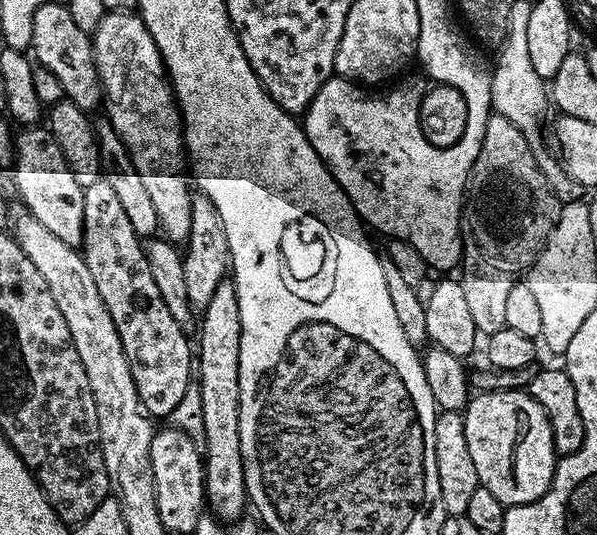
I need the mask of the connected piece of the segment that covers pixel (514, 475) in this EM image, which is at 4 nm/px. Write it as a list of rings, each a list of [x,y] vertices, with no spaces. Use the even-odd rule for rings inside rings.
[[[526,389],[476,393],[462,416],[465,440],[473,455],[473,465],[477,467],[479,485],[489,488],[504,508],[529,504],[545,496],[557,461],[553,432],[543,406],[537,404]]]

